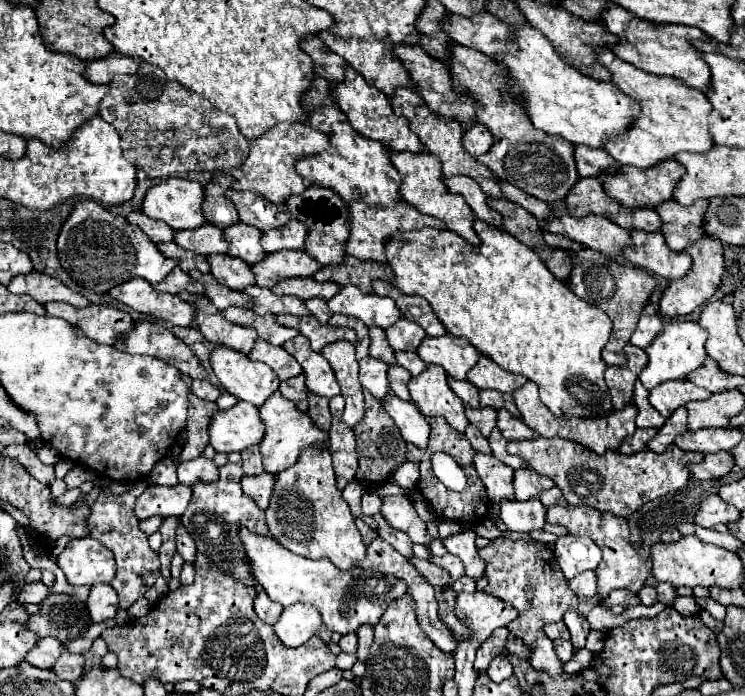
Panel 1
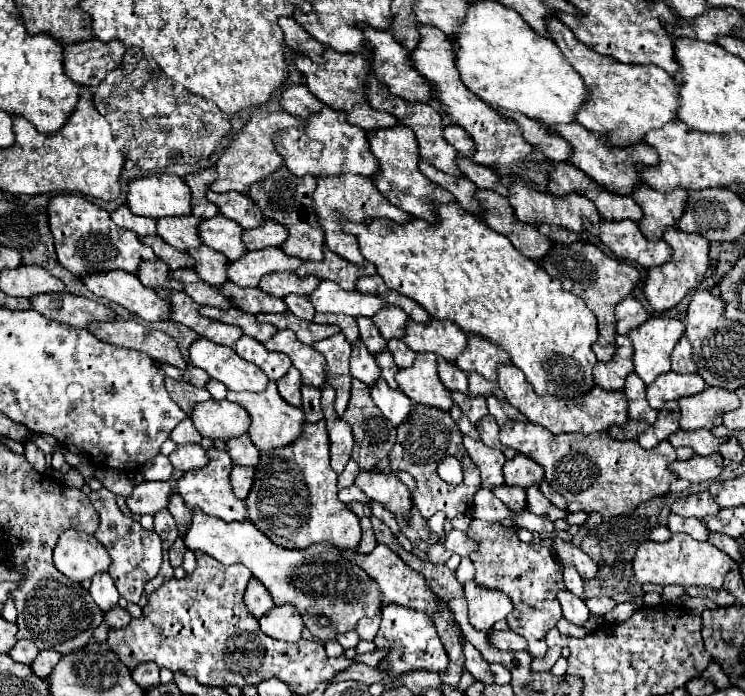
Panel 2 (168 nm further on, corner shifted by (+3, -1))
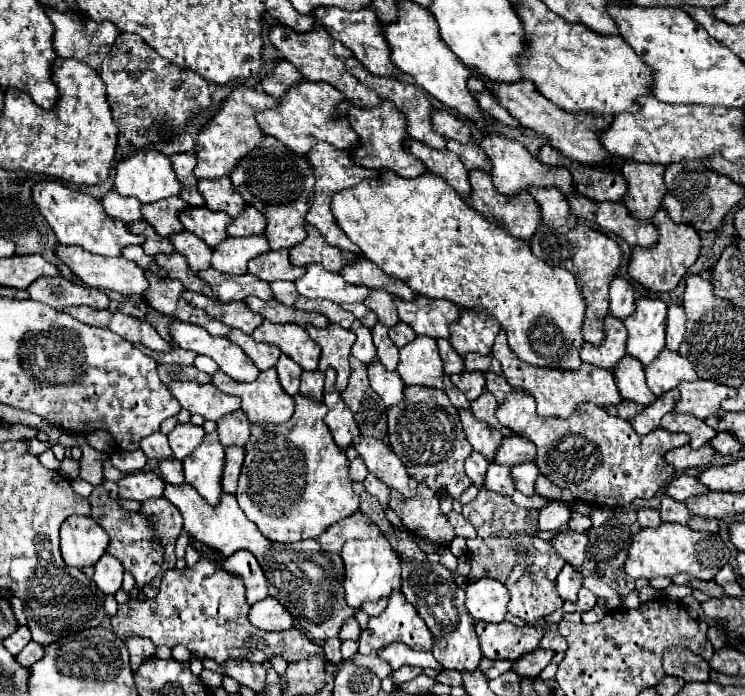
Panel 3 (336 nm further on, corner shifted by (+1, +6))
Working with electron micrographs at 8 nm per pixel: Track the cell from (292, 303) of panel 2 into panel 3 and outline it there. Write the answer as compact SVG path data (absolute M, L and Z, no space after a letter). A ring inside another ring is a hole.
M271 281L269 287L273 291L273 297L279 303L283 303L283 305L293 305L295 299L297 299L297 295L299 295L297 289L295 289L295 285L291 281Z

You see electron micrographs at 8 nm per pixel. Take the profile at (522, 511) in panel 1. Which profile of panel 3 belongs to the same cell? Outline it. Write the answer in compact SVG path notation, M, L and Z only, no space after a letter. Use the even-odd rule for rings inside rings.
M489 463L489 469L487 469L485 481L483 481L485 489L501 493L501 495L513 495L515 485L513 485L509 471L511 471L509 467L503 467L499 463Z

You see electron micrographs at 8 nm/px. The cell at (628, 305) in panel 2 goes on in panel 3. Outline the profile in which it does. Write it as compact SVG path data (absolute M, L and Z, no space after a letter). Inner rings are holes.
M613 277L609 283L609 311L615 317L625 319L633 313L633 309L635 309L635 293L631 283L623 277Z

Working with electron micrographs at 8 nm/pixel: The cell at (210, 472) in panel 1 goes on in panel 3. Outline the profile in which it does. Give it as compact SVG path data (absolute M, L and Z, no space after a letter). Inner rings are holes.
M177 423L175 429L169 433L169 445L173 449L175 459L185 459L201 441L203 441L203 427L193 423Z

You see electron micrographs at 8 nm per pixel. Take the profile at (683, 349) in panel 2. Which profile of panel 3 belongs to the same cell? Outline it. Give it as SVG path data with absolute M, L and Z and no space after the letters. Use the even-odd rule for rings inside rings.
M671 303L667 307L667 349L677 351L685 337L685 311L681 305Z

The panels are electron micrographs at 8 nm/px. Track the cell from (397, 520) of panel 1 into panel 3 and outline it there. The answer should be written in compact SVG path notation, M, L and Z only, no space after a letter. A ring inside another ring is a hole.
M355 437L353 445L357 447L357 453L365 459L365 465L371 473L375 473L385 485L391 489L397 489L405 497L413 497L417 489L417 481L409 477L405 465L399 461L399 457L391 451L391 447L375 437Z

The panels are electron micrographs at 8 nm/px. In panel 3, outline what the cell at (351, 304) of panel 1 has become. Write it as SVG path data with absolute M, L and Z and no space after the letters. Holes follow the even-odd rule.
M307 265L305 275L295 281L299 295L307 299L329 299L333 303L361 303L369 287L351 285L341 275L325 271L321 265Z

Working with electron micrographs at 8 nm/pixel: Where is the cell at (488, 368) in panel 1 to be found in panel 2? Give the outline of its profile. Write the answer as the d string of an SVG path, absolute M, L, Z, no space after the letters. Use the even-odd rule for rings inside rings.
M469 336L469 344L465 352L457 358L455 366L463 372L477 372L485 380L495 382L497 380L497 368L501 364L511 364L509 356L495 344L479 338L479 336Z

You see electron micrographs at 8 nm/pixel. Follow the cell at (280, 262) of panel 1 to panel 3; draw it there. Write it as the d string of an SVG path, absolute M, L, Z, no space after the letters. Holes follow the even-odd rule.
M263 235L255 237L227 237L213 249L211 267L229 275L247 273L247 261L269 251L269 243Z

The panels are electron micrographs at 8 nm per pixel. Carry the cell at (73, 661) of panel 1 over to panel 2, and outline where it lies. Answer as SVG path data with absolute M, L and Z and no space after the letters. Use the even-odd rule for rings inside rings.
M41 650L39 656L35 658L35 662L31 664L31 668L33 668L33 672L35 672L39 678L49 678L49 672L53 672L53 666L57 666L59 660L61 660L61 654L59 654L59 652Z

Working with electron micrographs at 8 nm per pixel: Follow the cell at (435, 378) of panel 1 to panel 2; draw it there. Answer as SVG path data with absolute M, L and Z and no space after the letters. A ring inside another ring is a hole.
M429 352L417 354L413 366L399 370L395 380L413 404L425 404L445 412L453 406L451 392L441 384L437 374L437 356Z

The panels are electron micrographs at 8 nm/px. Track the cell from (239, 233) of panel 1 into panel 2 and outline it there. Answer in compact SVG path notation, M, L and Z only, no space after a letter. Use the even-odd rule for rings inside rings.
M221 214L215 218L203 220L199 224L199 236L205 246L225 254L231 262L239 260L247 252L245 242L241 240L241 236L243 236L241 224L237 224L235 220L229 220Z

